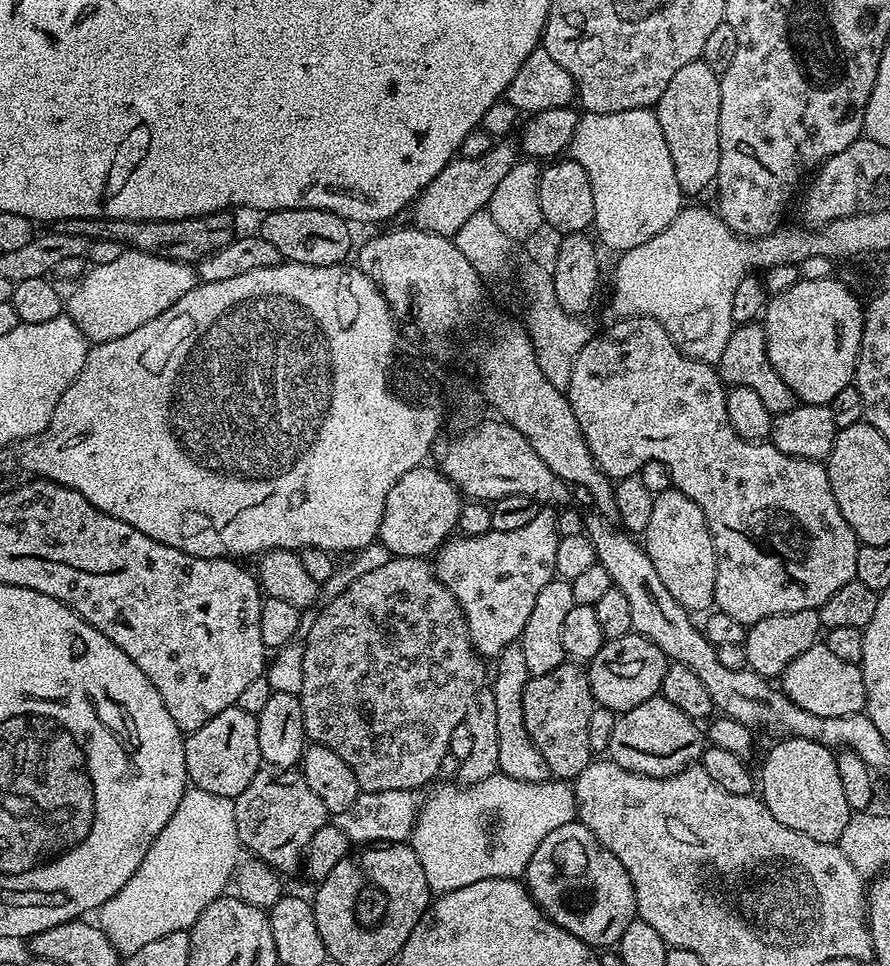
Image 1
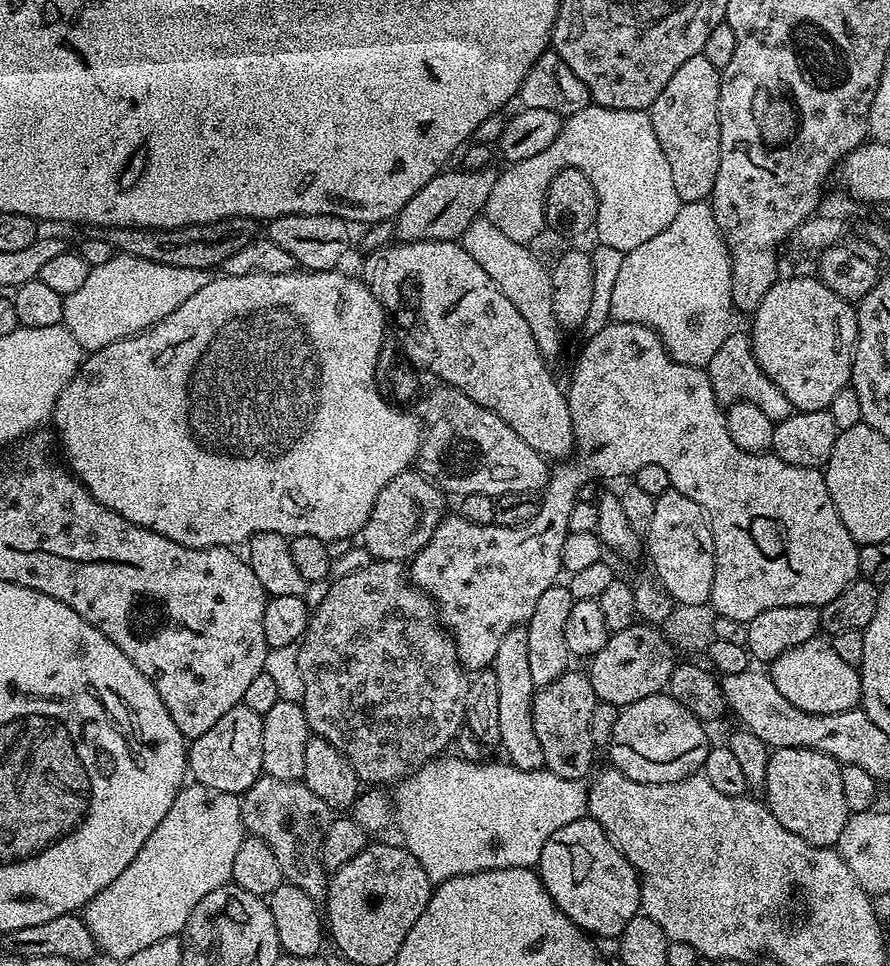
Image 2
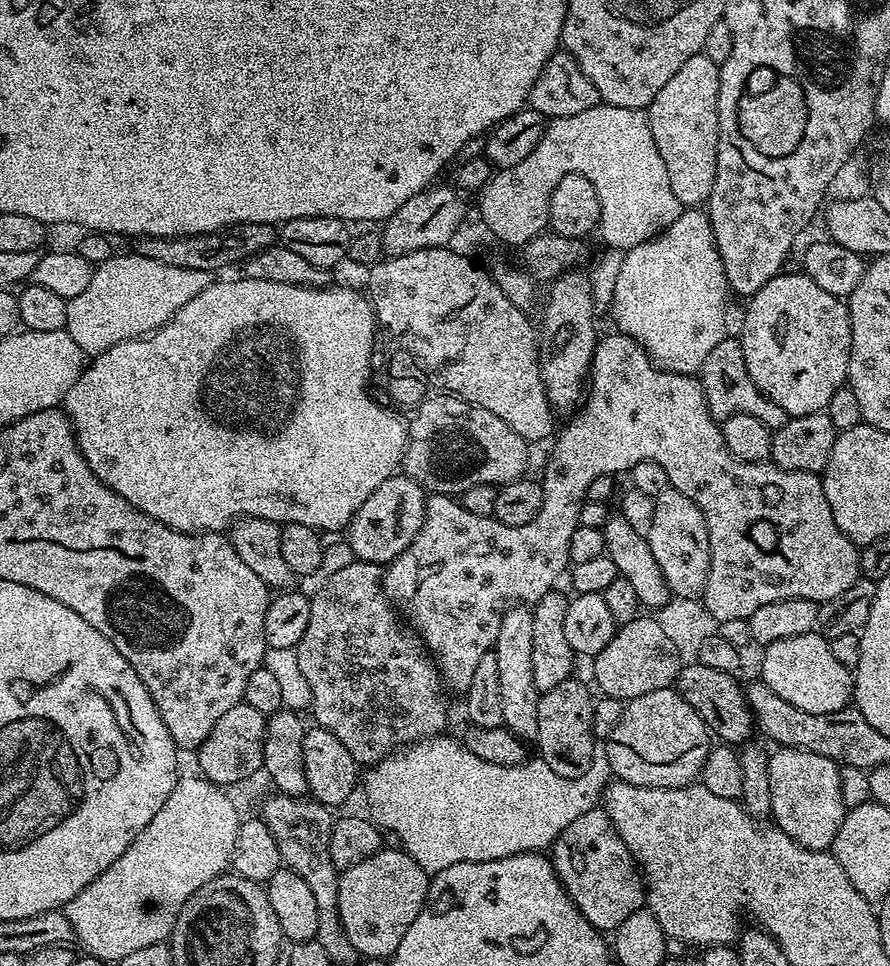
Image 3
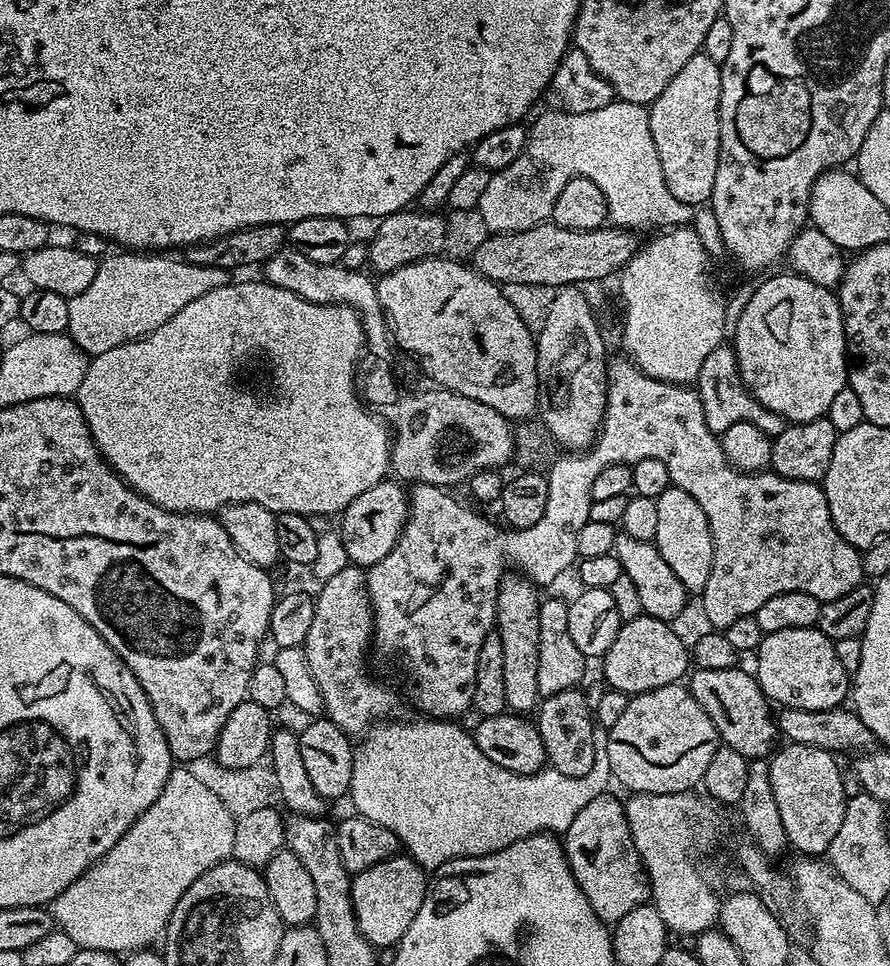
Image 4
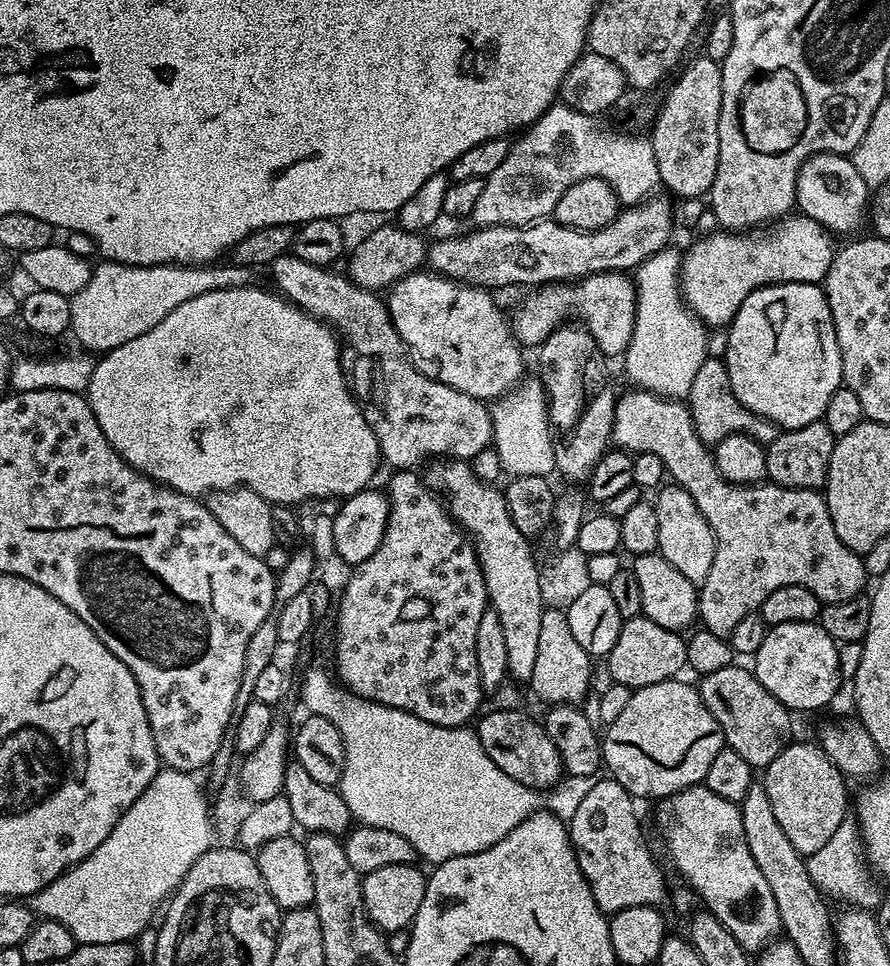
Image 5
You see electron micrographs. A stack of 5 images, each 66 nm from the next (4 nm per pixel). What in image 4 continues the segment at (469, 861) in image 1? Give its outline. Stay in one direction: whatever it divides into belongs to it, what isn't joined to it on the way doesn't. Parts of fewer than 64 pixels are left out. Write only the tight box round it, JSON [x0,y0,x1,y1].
[350,718,613,870]

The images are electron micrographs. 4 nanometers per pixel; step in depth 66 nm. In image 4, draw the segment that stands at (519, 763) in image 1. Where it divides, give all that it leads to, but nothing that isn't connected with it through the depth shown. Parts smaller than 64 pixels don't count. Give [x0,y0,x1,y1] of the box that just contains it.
[494,574,542,714]

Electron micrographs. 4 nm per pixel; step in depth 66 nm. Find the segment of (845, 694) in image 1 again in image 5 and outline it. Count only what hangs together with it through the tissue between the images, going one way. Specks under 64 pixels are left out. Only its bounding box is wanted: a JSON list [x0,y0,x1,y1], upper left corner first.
[754,622,842,713]

